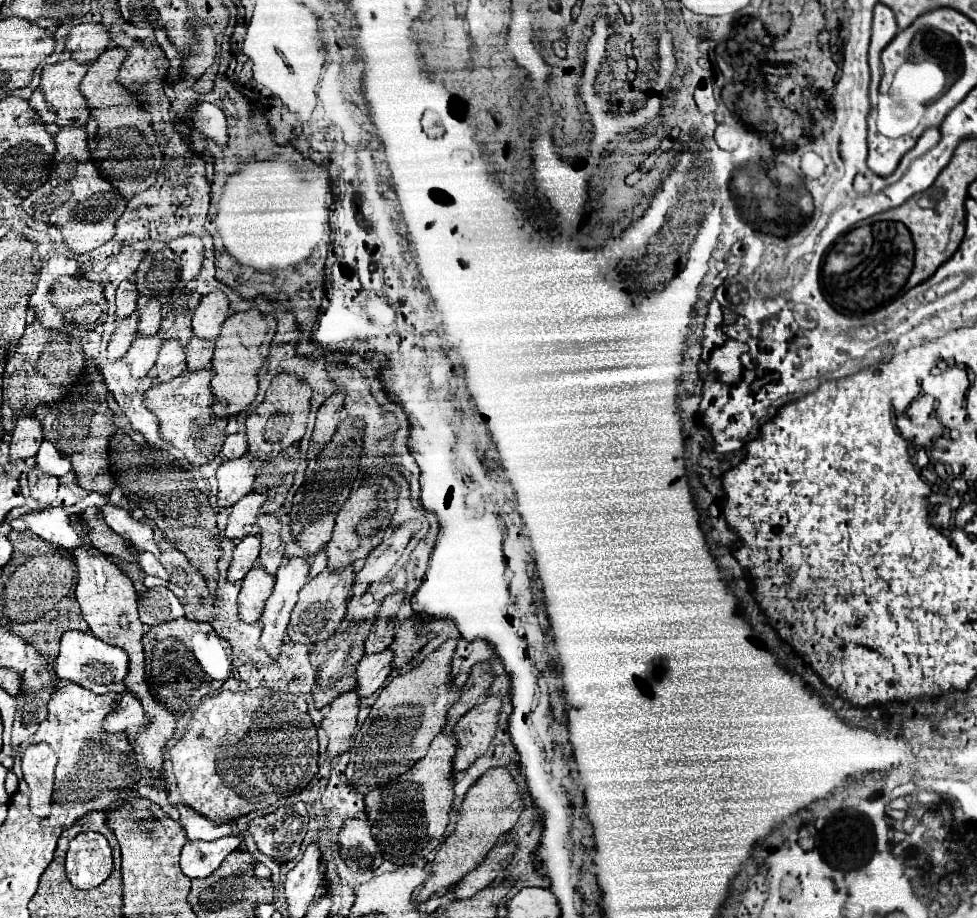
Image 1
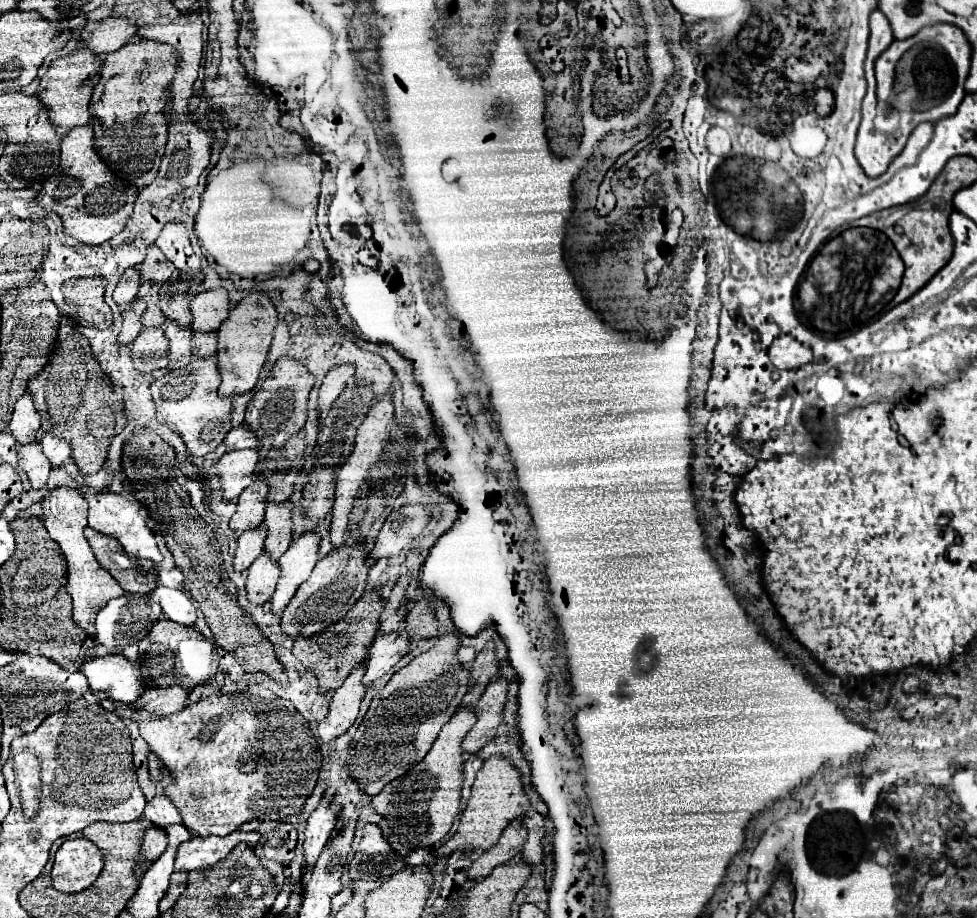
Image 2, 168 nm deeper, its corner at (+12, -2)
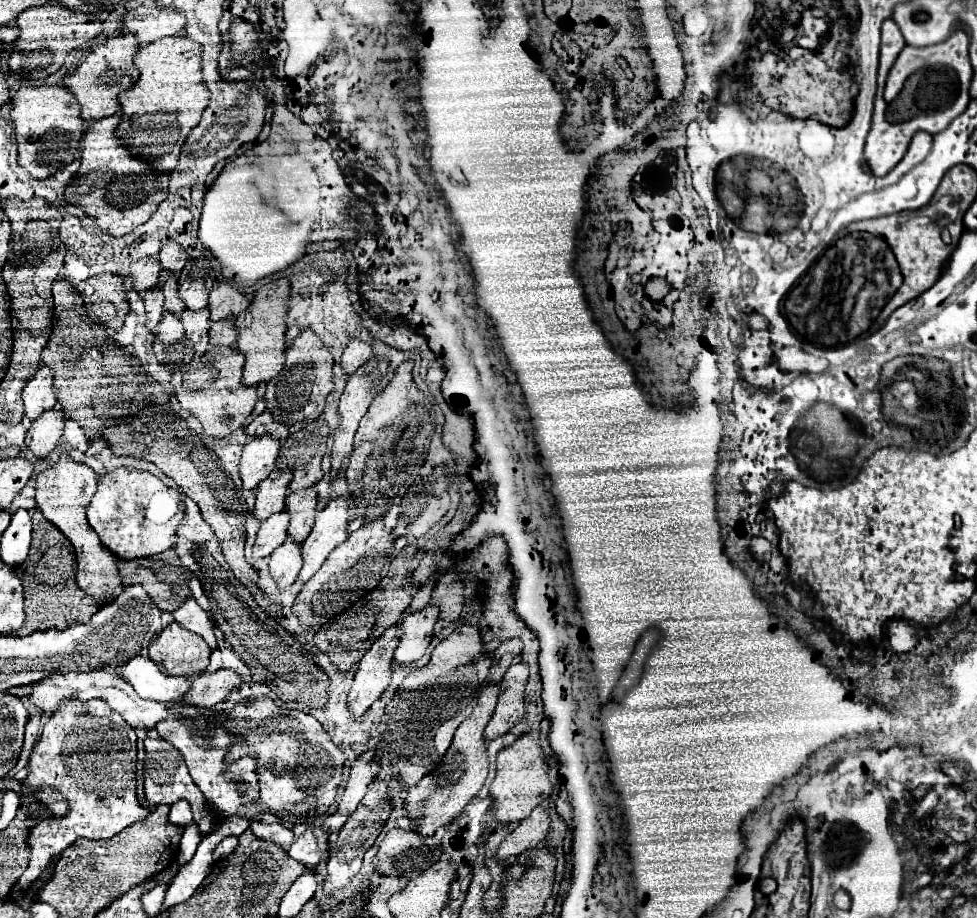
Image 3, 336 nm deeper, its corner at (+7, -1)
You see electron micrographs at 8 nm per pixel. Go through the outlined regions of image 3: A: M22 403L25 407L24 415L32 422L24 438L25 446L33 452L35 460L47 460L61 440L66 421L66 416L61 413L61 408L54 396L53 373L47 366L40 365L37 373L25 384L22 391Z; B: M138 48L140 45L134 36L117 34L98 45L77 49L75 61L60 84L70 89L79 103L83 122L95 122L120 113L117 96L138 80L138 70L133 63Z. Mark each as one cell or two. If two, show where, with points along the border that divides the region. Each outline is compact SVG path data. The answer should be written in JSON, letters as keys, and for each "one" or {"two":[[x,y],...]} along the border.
{"A":{"two":[[56,402],[44,413],[32,423]]},"B":"one"}

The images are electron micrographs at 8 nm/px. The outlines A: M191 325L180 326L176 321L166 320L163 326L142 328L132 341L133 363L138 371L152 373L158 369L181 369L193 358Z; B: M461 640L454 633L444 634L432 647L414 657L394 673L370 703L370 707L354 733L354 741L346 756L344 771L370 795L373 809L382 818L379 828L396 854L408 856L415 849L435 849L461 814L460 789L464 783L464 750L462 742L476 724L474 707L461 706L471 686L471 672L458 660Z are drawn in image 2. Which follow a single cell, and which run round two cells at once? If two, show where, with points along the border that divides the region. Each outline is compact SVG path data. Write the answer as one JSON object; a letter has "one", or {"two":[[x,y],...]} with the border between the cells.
{"A":{"two":[[163,326],[168,344],[167,368]]},"B":{"two":[[461,706],[439,730],[429,751],[406,772],[392,780],[384,789],[371,796]]}}

